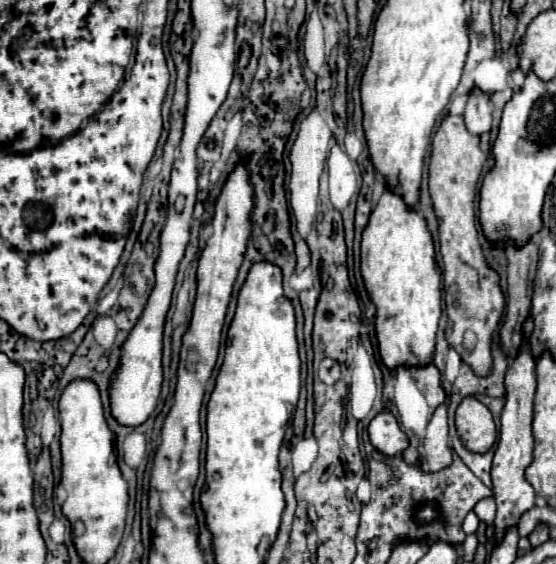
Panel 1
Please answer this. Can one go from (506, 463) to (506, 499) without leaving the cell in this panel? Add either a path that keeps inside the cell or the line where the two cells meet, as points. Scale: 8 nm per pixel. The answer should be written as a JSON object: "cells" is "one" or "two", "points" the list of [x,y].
{"cells":"one","points":[[507,481]]}

